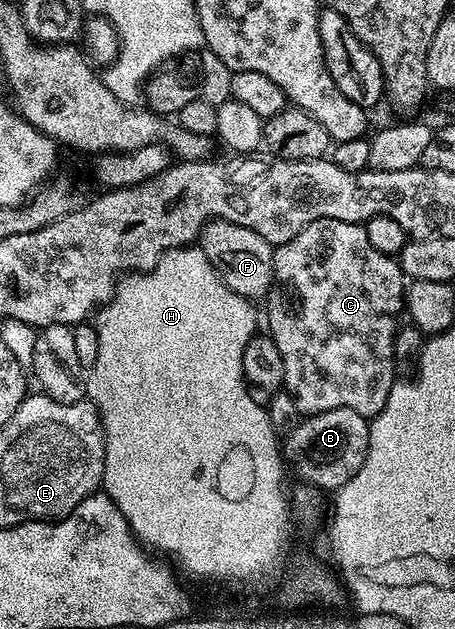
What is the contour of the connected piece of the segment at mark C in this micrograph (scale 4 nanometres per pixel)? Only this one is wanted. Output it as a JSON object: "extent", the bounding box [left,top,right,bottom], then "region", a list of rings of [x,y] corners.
{"extent":[265,219,405,417],"region":[[[318,219],[309,225],[305,225],[305,229],[301,229],[301,233],[297,233],[289,241],[278,244],[274,248],[274,253],[275,281],[265,299],[268,327],[266,327],[266,330],[277,345],[277,350],[281,352],[281,361],[285,365],[283,385],[295,399],[300,416],[306,417],[325,413],[329,409],[353,409],[353,413],[361,413],[368,417],[374,417],[377,413],[381,413],[381,409],[391,392],[391,386],[397,381],[394,339],[399,314],[405,307],[405,276],[403,270],[399,268],[398,258],[385,253],[377,253],[377,249],[373,249],[373,244],[369,241],[369,233],[364,224],[346,223],[336,219]]]}

